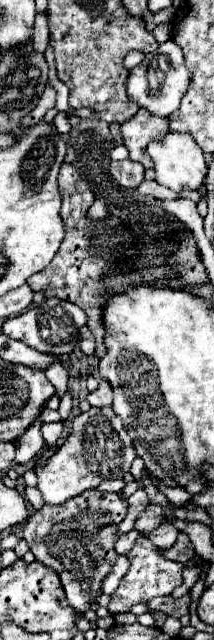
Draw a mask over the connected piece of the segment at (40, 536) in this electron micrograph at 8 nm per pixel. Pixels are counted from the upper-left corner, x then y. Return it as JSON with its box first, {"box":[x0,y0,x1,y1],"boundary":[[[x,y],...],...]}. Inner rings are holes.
{"box":[22,488,128,612],"boundary":[[[92,488],[66,500],[66,504],[44,504],[26,520],[22,538],[28,542],[36,560],[56,570],[66,590],[68,604],[78,612],[90,610],[94,598],[102,594],[102,580],[112,572],[118,558],[114,544],[118,540],[118,526],[124,520],[126,510],[128,500],[118,492],[100,492]]]}

